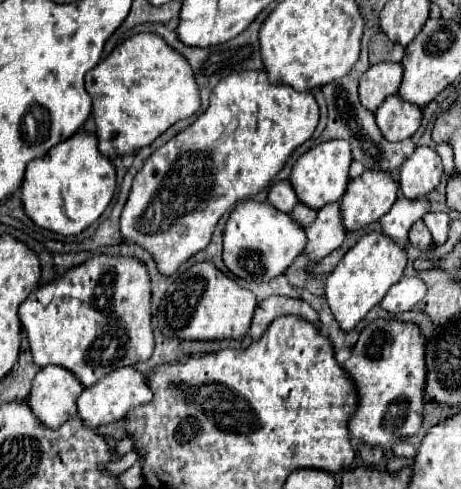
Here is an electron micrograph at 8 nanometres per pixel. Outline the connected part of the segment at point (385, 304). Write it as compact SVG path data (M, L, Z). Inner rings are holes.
M403 276L395 286L391 286L391 290L381 302L381 308L389 312L411 310L423 300L425 294L427 294L427 284L421 278Z

